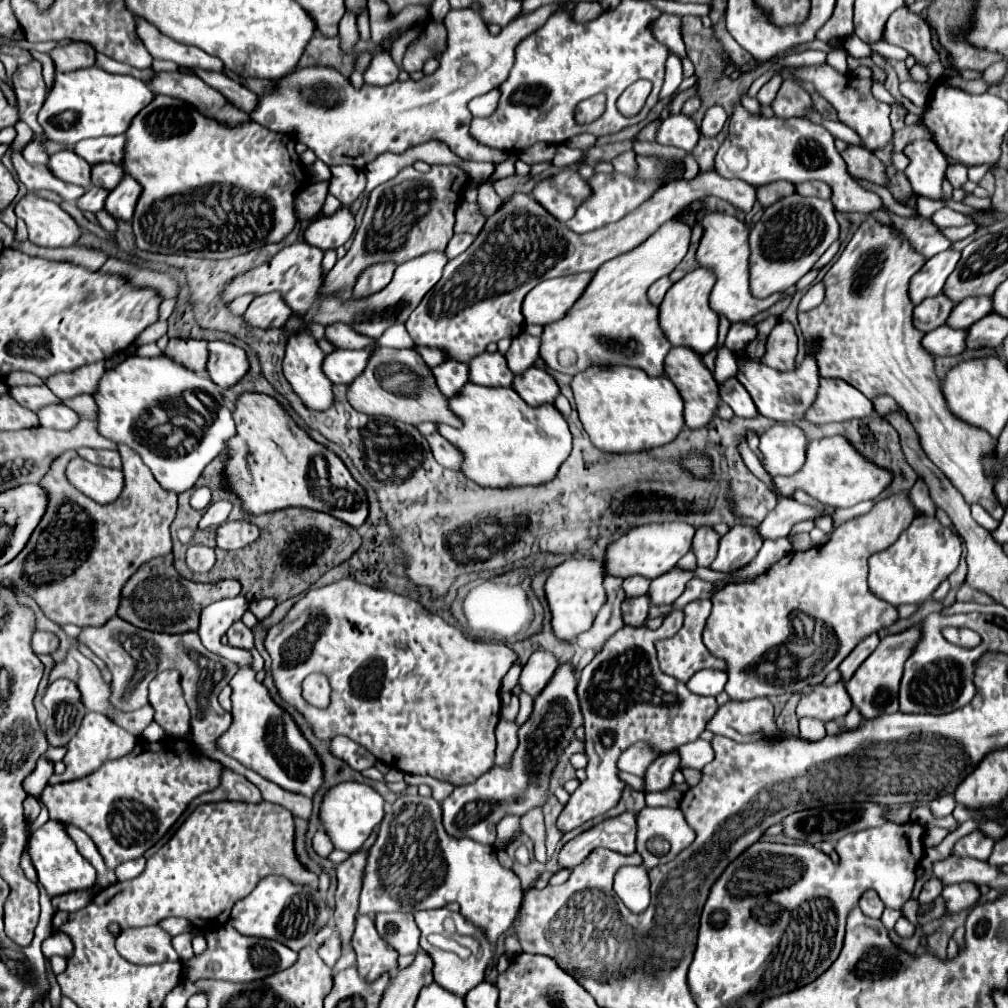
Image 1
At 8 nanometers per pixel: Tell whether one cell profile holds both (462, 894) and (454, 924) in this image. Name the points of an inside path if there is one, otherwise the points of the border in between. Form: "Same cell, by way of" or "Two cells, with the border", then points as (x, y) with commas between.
Two cells, with the border (460, 913), (467, 922), (472, 923), (473, 926), (478, 928), (478, 931), (482, 932), (482, 937), (485, 937), (485, 940), (495, 950)

